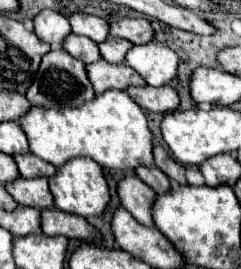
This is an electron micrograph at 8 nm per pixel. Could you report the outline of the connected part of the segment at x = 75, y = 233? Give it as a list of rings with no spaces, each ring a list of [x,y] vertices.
[[[57,207],[41,209],[41,229],[45,235],[65,235],[87,243],[99,241],[99,231],[85,217],[65,213]]]

